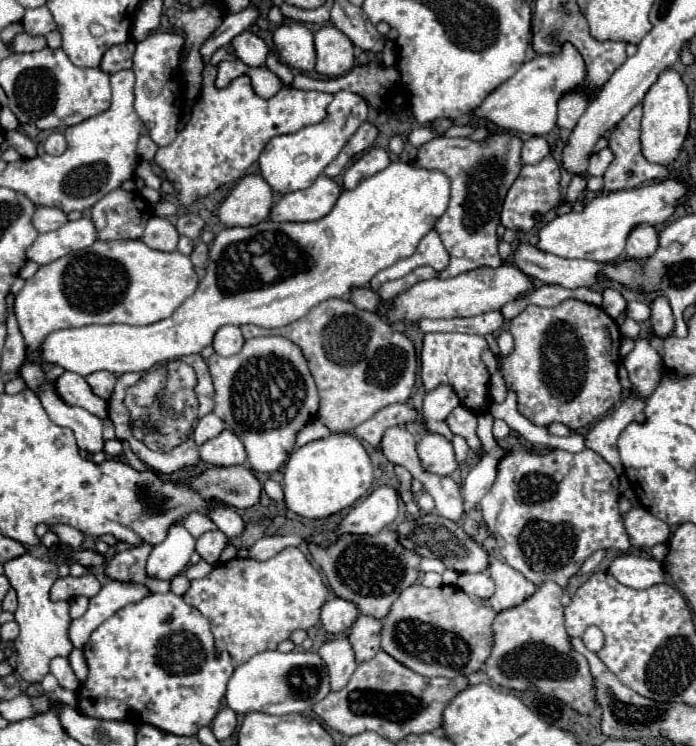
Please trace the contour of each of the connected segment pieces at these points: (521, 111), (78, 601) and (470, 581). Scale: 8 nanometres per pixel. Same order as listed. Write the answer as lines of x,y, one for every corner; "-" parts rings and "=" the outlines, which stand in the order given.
564,45
558,55
536,55
524,63
514,77
496,87
474,109
476,119
494,123
504,131
516,131
526,135
548,135
556,127
556,103
566,93
576,89
586,77
586,67
580,53
572,45
=
76,597
76,599
70,601
70,615
72,615
72,619
82,617
86,613
86,609
88,609
88,599
86,597
=
462,573
458,577
458,587
480,599
490,599
494,595
494,581
488,573

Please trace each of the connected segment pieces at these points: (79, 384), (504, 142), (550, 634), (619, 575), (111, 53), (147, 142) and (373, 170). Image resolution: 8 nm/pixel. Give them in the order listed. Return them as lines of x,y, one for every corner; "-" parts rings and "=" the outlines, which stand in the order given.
64,371
56,381
54,381
54,389
58,393
58,397
72,405
72,407
82,407
86,411
90,411
92,415
98,415
102,419
108,417
108,405
104,399
96,397
90,389
90,385
86,383
86,379
78,373
70,373
=
492,133
488,141
472,141
468,137
436,137
428,143
424,143
418,149
416,157
416,167
424,169
438,169
450,177
452,183
452,197
446,213
436,221
436,231
440,233
440,239
444,241
444,247
450,253
450,265
438,273
440,279
450,279
460,273
478,269
478,267
500,267
504,261
498,255
498,237
496,237
496,227
500,223
500,209
504,203
504,197
512,185
512,181
518,177
522,161
520,161
520,149
522,141
518,137
506,135
506,133
=
544,581
536,585
536,591
526,601
500,611
492,623
494,645
484,671
504,689
538,689
586,715
596,709
596,701
592,701
592,675
584,657
570,645
570,637
564,629
562,593
564,589
560,585
=
620,555
610,563
608,569
622,585
634,587
634,589
648,589
652,585
658,585
664,581
666,573
662,563
656,559
644,559
634,555
=
132,41
114,45
112,49
108,49
104,53
100,69
106,71
106,73
116,73
116,71
122,71
122,69
130,69
132,67
132,49
134,49
=
142,135
142,137
140,137
140,141
138,141
138,155
140,155
144,161
152,161
156,149
158,149
158,145
156,145
148,135
=
372,147
356,163
352,163
346,169
342,185
344,185
344,189
354,189
362,179
376,175
378,171
386,169
388,165
390,165
390,155
380,147

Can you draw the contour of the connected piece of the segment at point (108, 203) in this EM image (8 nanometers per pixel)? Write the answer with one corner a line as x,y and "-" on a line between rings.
114,189
92,207
92,223
100,241
140,239
150,215
150,203
136,191
124,189

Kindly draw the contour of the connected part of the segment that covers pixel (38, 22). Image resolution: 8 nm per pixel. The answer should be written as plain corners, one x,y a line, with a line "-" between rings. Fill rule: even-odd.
48,7
26,9
22,27
28,29
28,31
52,31
52,29
56,29
56,23
52,21
52,17
46,17
46,15
52,15
52,13
48,11

